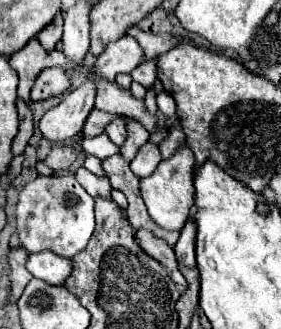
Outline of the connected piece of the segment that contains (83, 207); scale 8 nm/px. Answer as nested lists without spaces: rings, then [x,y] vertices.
[[[72,174],[38,176],[20,190],[16,204],[16,234],[28,252],[50,250],[72,258],[86,248],[94,234],[94,198],[78,184]]]

